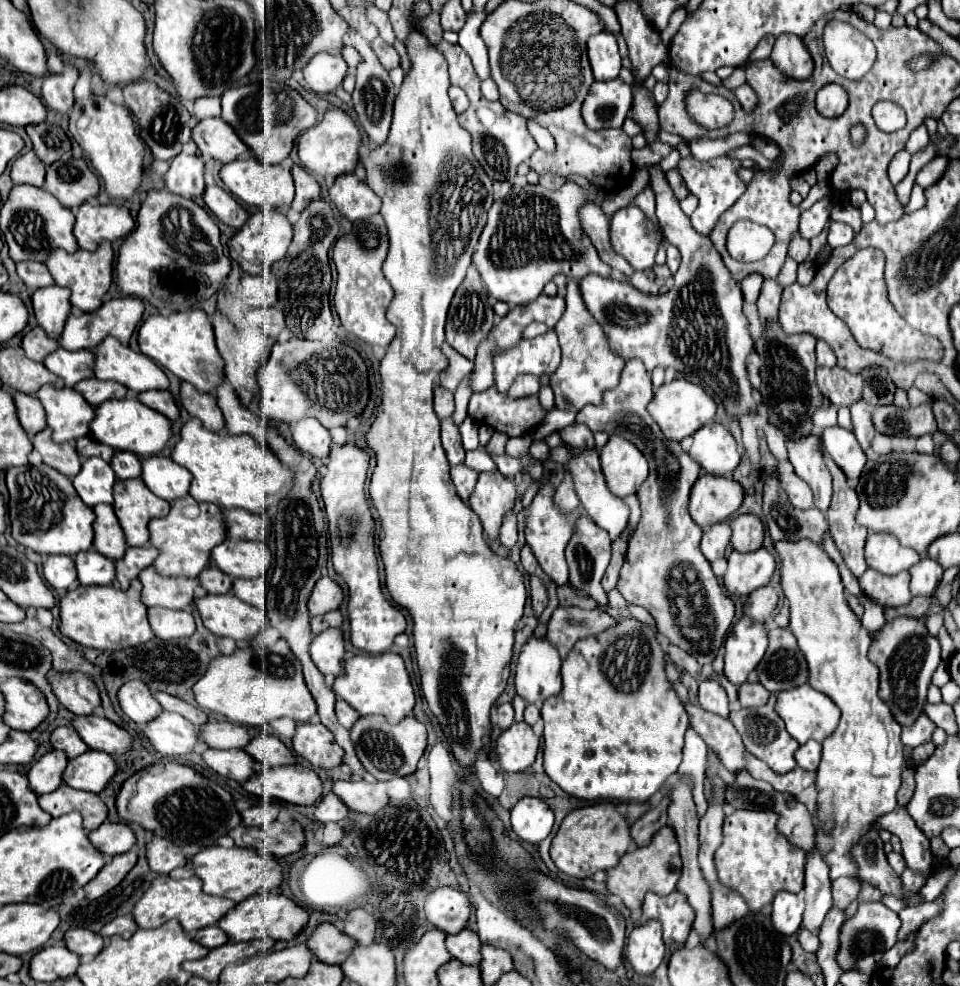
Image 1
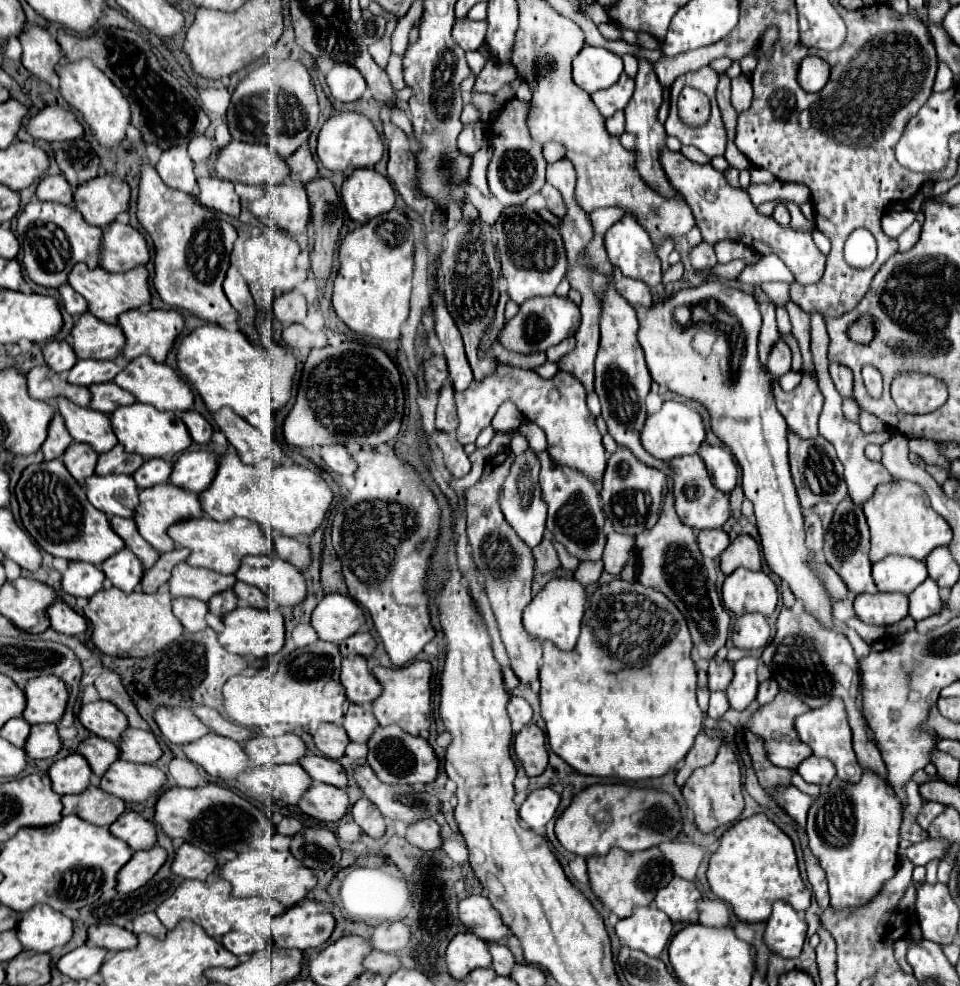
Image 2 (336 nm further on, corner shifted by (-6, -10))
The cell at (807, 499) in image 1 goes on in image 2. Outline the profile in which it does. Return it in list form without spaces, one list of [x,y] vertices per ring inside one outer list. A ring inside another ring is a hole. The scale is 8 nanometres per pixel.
[[[805,512],[805,544],[813,554],[823,550],[823,526],[815,512]]]

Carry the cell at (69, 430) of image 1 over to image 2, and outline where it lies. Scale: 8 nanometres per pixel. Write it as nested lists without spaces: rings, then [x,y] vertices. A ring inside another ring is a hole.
[[[59,396],[55,404],[59,408],[59,414],[65,418],[65,426],[75,442],[85,442],[99,454],[109,452],[117,444],[117,438],[113,436],[111,420],[107,414],[73,404],[63,396]]]

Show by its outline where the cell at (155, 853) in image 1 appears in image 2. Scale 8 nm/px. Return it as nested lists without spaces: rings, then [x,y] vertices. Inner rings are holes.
[[[181,844],[175,852],[175,860],[171,864],[171,870],[181,878],[197,878],[205,880],[213,870],[217,862],[207,852],[201,852],[199,848],[193,848],[193,844]]]

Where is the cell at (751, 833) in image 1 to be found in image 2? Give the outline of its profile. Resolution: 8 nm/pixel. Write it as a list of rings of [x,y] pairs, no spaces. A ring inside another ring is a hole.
[[[765,814],[739,820],[721,836],[719,848],[709,860],[707,874],[713,894],[729,902],[735,916],[745,922],[765,922],[775,900],[789,902],[797,912],[807,910],[811,904],[811,892],[799,876],[791,838]]]

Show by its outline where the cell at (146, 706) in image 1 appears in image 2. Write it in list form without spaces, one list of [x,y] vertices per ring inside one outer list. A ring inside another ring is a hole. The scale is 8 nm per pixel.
[[[159,708],[155,712],[155,722],[159,724],[163,736],[173,744],[189,744],[209,734],[211,730],[193,716],[189,708]]]

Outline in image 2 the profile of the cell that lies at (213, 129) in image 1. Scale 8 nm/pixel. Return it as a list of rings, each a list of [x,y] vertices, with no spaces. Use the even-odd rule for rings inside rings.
[[[233,140],[219,150],[215,160],[215,172],[219,178],[243,184],[281,184],[289,176],[289,166],[277,152],[265,148],[265,144],[247,144]]]

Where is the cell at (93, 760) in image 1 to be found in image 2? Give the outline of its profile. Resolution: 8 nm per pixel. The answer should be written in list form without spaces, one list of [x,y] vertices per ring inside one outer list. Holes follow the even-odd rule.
[[[117,760],[103,774],[99,786],[125,800],[127,804],[137,804],[157,794],[165,784],[165,772],[153,764],[133,764]]]

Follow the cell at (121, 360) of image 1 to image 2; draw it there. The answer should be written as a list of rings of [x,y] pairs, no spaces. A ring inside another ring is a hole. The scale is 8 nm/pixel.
[[[139,356],[135,360],[131,360],[123,372],[119,372],[115,376],[115,384],[129,390],[131,394],[135,394],[135,398],[139,402],[151,404],[157,410],[173,410],[173,412],[187,412],[193,410],[195,404],[195,394],[189,386],[187,380],[181,378],[179,372],[175,372],[169,364],[159,364],[155,360],[151,360],[149,356]]]

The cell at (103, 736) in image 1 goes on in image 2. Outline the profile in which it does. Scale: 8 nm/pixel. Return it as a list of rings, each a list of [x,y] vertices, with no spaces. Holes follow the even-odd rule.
[[[127,728],[123,732],[123,740],[119,748],[121,748],[123,760],[141,762],[141,764],[153,764],[163,754],[157,738],[151,732],[145,732],[139,728]]]

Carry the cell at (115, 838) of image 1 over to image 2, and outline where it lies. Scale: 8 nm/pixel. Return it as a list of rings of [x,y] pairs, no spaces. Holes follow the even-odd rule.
[[[125,812],[111,824],[111,834],[125,840],[133,850],[147,850],[155,846],[157,830],[151,820],[145,820],[139,812]]]

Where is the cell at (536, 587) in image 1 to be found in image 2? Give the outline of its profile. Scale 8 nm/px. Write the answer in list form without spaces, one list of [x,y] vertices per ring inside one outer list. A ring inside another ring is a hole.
[[[545,536],[541,540],[541,544],[537,544],[537,548],[533,548],[533,556],[535,556],[537,574],[547,574],[547,572],[553,572],[559,568],[559,558],[557,558],[557,552],[555,552],[549,536]]]

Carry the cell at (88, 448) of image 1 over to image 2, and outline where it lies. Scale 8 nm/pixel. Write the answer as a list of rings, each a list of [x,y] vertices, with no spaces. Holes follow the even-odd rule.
[[[117,444],[113,450],[99,454],[99,462],[97,462],[97,474],[133,474],[137,472],[137,468],[141,468],[141,464],[145,462],[143,456],[137,454],[129,454],[121,448],[121,444]]]

